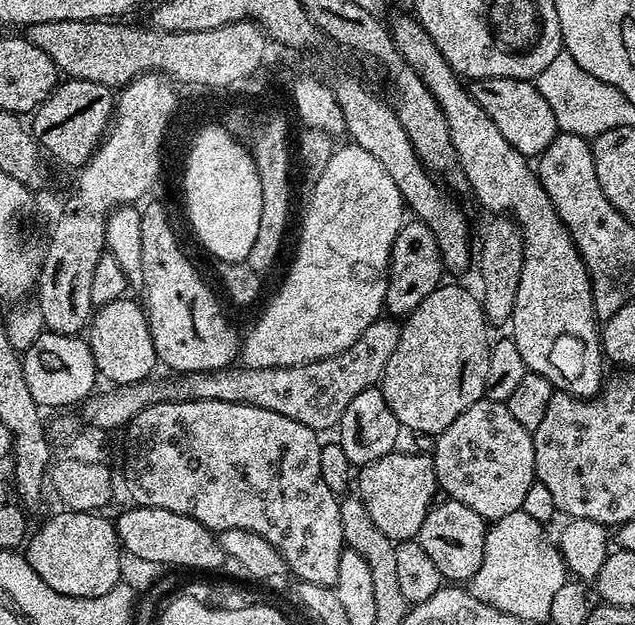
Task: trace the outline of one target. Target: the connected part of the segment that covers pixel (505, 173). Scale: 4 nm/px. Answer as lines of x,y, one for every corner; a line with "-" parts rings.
416,16
397,17
391,22
391,32
399,55
408,63
419,79
426,85
427,91
437,100
438,107
446,116
447,127
450,129
450,141
457,152
457,163
460,172
469,180
477,201
489,215
504,215
510,218
521,231
523,247
523,271
519,275
519,291
515,295
515,307
511,318
511,336
515,347
519,347
519,355
523,355
523,363
530,373
543,375
553,384
554,390
569,393
573,397
591,398
600,394
603,378
606,376
607,362
601,351
599,336
599,318
593,311
593,283
587,267
577,250
577,244
571,239
569,229
559,219
547,191
537,178
534,166
525,156
499,132
499,127
491,123
491,115
475,103
472,92
466,82
453,70
451,63
443,59
443,51
435,47
435,39
427,35

